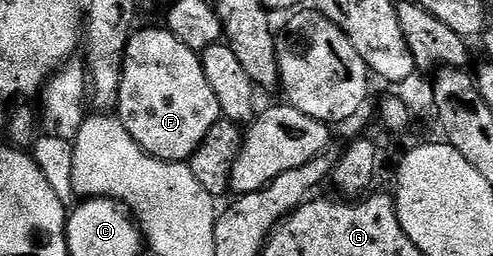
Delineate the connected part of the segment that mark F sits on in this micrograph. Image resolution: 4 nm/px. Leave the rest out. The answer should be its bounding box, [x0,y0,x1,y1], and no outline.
[115,27,223,163]

